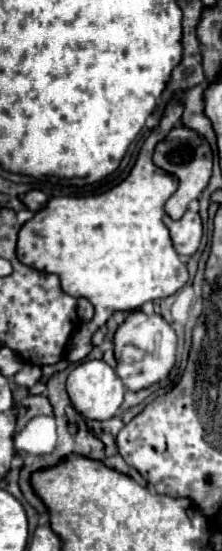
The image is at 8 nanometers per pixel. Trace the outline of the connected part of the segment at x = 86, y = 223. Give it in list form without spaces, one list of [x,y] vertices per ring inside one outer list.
[[[173,95],[171,101],[165,107],[161,123],[145,139],[145,143],[143,143],[143,147],[139,151],[139,157],[137,157],[129,177],[123,179],[117,187],[113,187],[113,189],[109,189],[109,191],[105,191],[101,195],[91,195],[91,197],[53,197],[19,231],[17,259],[21,263],[25,263],[27,267],[35,269],[35,237],[37,237],[37,271],[59,275],[61,287],[63,287],[63,291],[67,295],[73,295],[77,299],[85,297],[95,307],[95,317],[89,323],[85,323],[71,337],[71,341],[67,345],[67,355],[65,357],[71,363],[79,363],[79,361],[83,361],[85,355],[89,355],[89,351],[93,349],[93,345],[91,345],[93,333],[99,327],[103,327],[107,323],[107,319],[115,311],[135,311],[147,301],[169,297],[175,291],[179,291],[189,279],[185,263],[179,259],[177,251],[173,249],[173,243],[171,243],[171,237],[169,237],[169,229],[161,221],[163,215],[165,215],[163,205],[177,189],[177,177],[165,173],[163,169],[159,169],[151,161],[153,147],[161,139],[165,139],[165,135],[173,129],[175,121],[181,119],[181,113],[183,113],[183,99],[181,99],[181,95]]]

